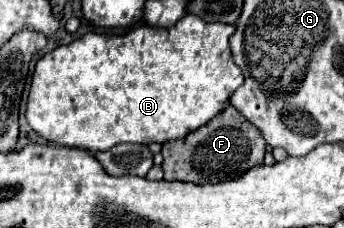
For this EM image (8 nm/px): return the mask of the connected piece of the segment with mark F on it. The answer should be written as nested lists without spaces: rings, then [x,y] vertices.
[[[232,105],[212,117],[206,125],[192,131],[184,139],[174,139],[164,143],[164,179],[168,181],[194,181],[194,183],[218,183],[234,179],[244,171],[262,165],[266,153],[266,141],[260,131],[242,117]]]

